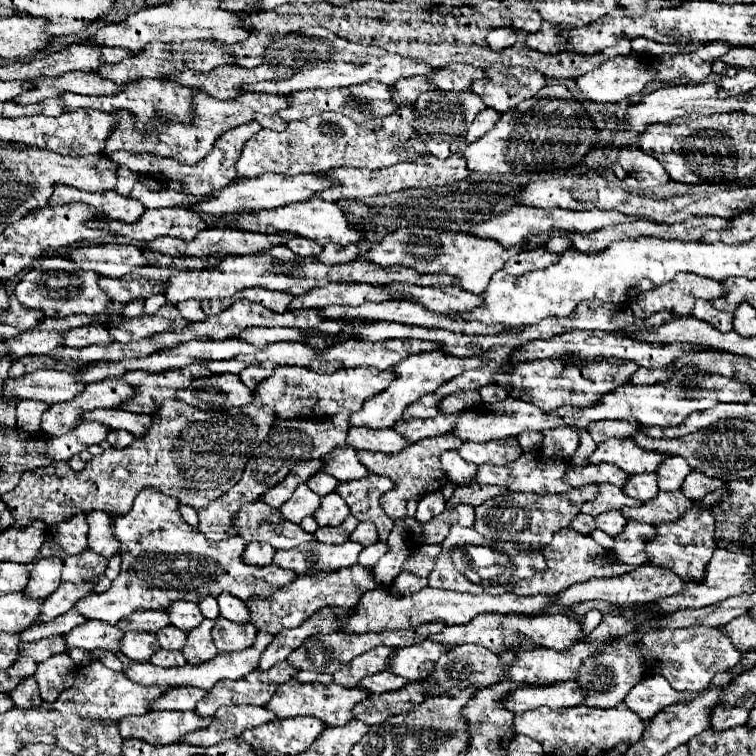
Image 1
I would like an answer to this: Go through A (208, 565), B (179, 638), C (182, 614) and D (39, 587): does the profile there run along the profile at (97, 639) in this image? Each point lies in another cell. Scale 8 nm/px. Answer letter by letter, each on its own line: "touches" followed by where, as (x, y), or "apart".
A: touches (101, 621)
B: apart
C: apart
D: apart

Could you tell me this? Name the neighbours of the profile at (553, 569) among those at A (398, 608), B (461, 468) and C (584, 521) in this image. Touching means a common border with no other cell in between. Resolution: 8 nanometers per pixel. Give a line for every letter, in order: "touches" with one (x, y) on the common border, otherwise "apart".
A: touches (529, 595)
B: apart
C: touches (577, 531)

